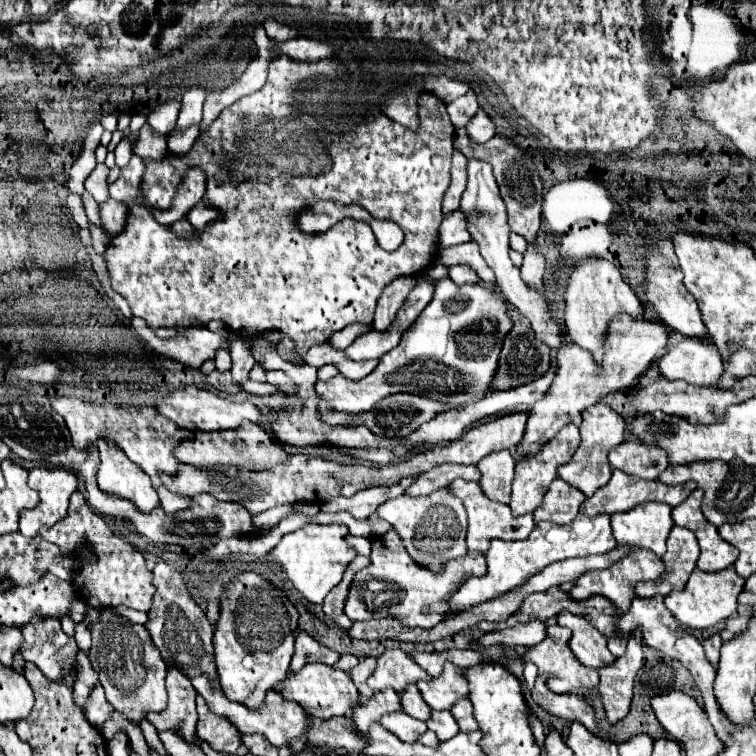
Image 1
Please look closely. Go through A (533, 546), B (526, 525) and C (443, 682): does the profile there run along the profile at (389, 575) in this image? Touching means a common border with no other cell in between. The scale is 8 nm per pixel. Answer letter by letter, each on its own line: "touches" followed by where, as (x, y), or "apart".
A: touches (466, 580)
B: touches (476, 551)
C: apart

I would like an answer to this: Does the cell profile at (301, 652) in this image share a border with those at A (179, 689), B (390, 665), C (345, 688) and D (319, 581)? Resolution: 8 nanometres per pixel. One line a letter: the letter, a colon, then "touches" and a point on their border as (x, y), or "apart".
A: apart
B: apart
C: touches (312, 662)
D: apart

